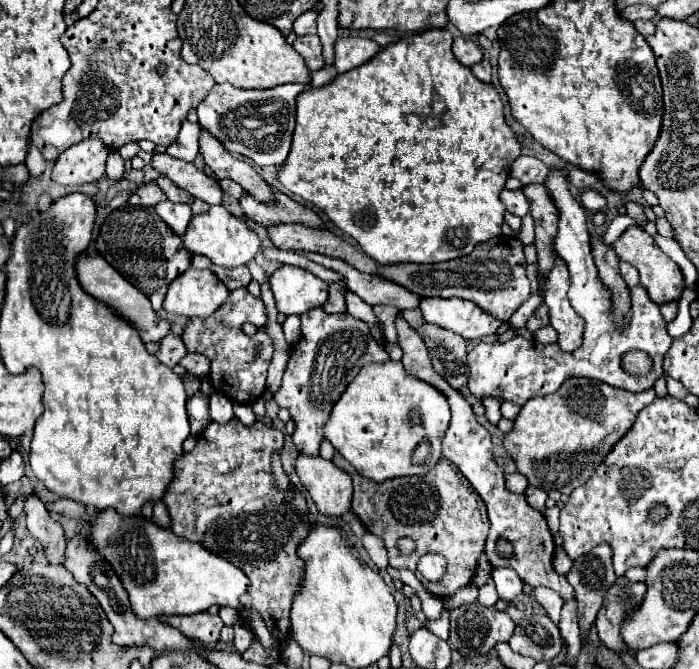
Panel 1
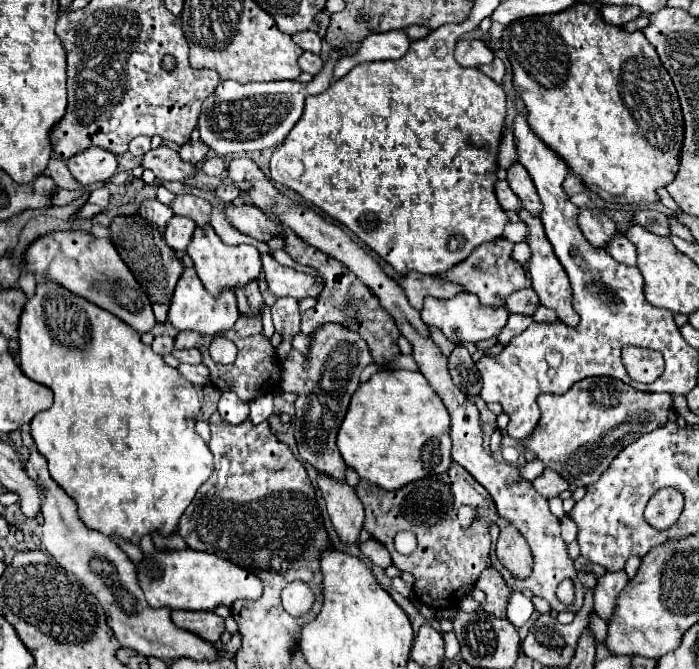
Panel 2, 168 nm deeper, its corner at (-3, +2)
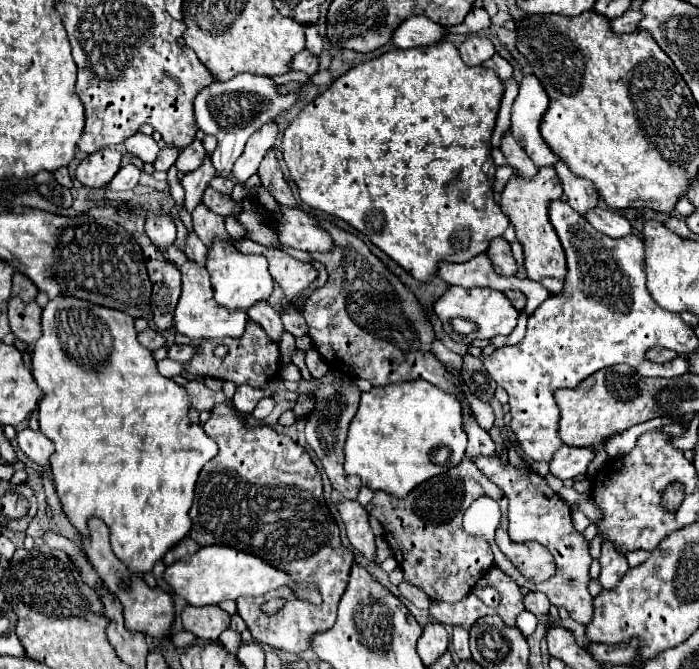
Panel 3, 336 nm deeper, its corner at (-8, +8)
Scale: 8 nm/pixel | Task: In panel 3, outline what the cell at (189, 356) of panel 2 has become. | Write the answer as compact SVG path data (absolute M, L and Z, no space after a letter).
M173 344L171 348L169 348L169 358L171 360L175 360L175 362L189 362L189 358L193 356L193 348L191 346L179 346L179 344Z

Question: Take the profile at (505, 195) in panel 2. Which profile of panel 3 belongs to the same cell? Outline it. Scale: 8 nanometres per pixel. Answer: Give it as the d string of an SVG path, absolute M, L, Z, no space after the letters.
M499 166L497 168L497 174L495 174L495 192L503 192L503 188L505 188L505 184L509 182L509 178L511 178L511 174L513 174L515 170L511 168L511 166Z

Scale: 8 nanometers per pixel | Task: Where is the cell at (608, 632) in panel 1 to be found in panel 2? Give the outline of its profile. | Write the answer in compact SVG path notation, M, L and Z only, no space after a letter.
M608 572L598 580L596 592L594 592L594 610L602 620L608 620L616 608L616 600L620 592L628 586L626 572Z

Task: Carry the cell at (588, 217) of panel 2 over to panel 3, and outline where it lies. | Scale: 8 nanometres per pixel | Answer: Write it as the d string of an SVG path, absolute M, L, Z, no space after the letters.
M557 160L555 172L557 172L559 180L561 180L563 194L567 196L567 202L569 202L569 206L573 210L577 210L579 214L585 214L589 208L597 206L599 194L597 194L595 186L589 180L583 180L583 178L575 176L569 170L569 166L565 166L565 162L561 162L561 160Z

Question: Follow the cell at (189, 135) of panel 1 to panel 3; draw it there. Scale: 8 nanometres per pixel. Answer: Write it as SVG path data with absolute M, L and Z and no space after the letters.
M193 140L193 142L189 144L189 148L181 150L175 166L177 166L177 170L181 170L181 172L185 172L185 174L187 174L187 172L193 172L193 170L197 170L197 168L203 164L205 154L207 154L207 152L205 152L203 144L201 144L199 140Z

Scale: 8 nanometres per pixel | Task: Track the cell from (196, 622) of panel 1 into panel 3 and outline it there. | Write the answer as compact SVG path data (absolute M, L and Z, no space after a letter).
M185 606L181 612L183 628L197 638L217 640L223 630L229 628L229 614L219 606Z

